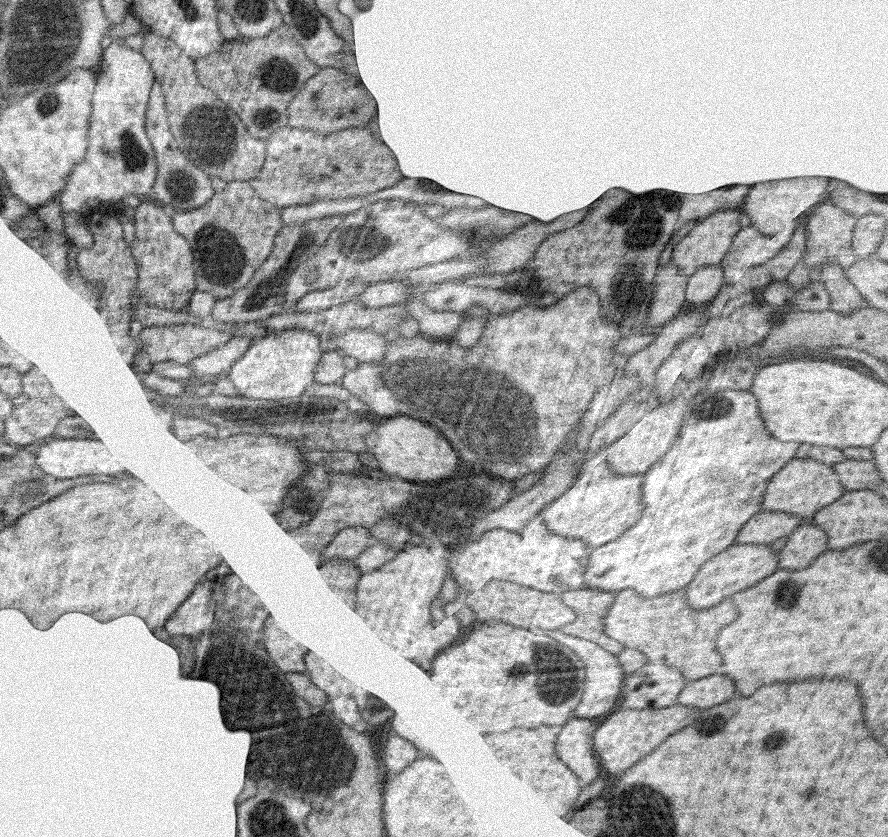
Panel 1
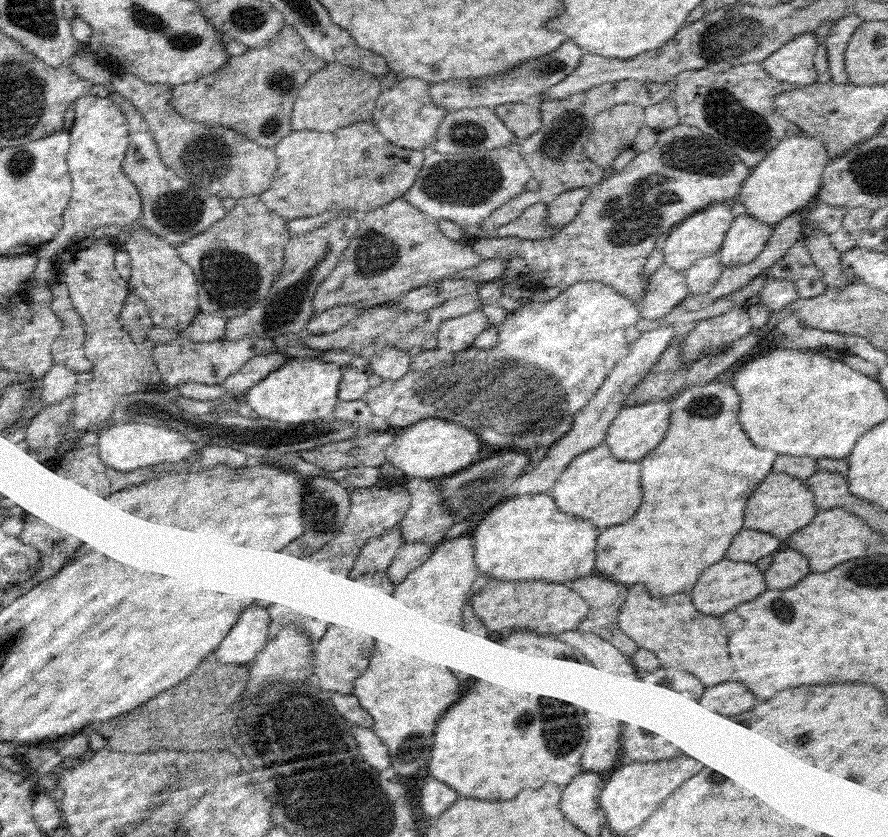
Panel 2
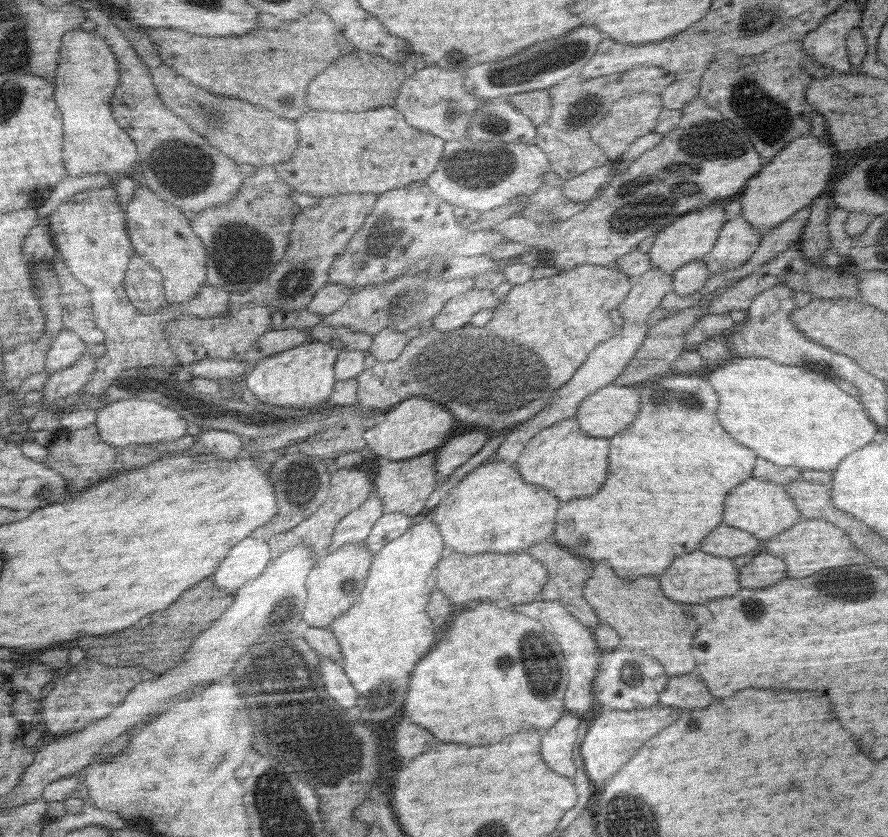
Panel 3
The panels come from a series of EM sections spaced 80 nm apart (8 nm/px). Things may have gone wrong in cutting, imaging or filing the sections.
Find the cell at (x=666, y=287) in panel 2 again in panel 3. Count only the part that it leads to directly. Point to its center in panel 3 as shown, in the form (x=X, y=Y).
(x=646, y=293)

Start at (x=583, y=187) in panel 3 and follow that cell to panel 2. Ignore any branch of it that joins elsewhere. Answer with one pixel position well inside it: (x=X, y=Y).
(x=561, y=213)

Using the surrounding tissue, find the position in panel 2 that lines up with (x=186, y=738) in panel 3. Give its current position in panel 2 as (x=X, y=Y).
(x=216, y=821)

